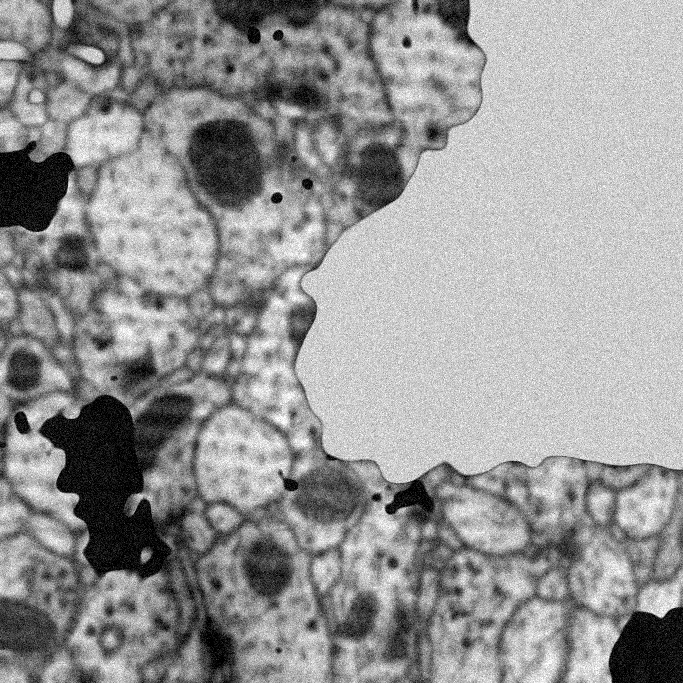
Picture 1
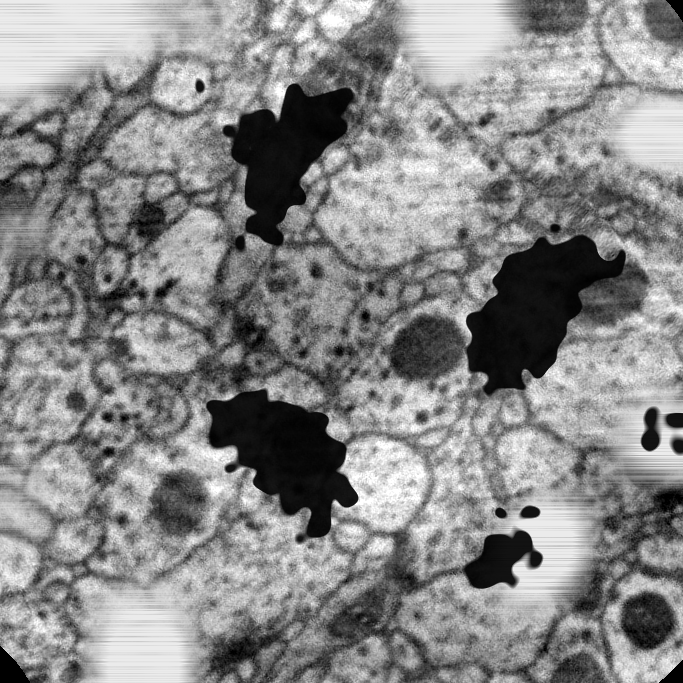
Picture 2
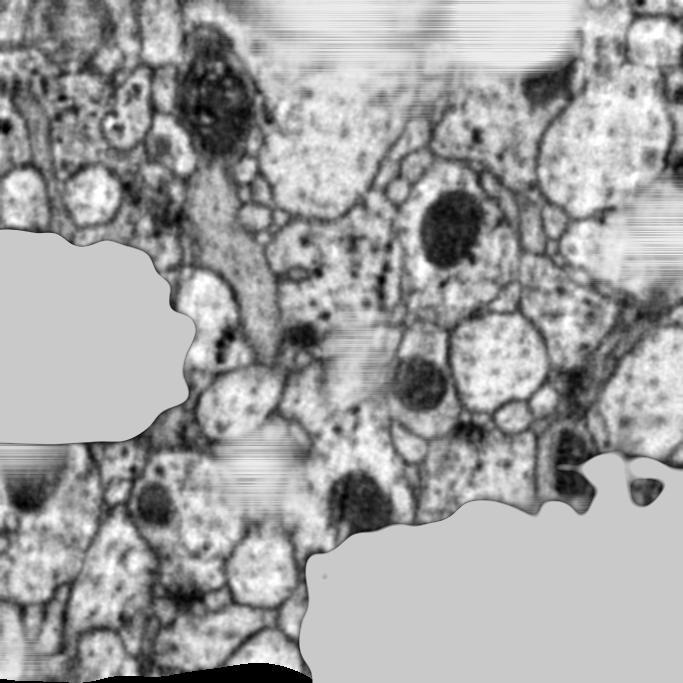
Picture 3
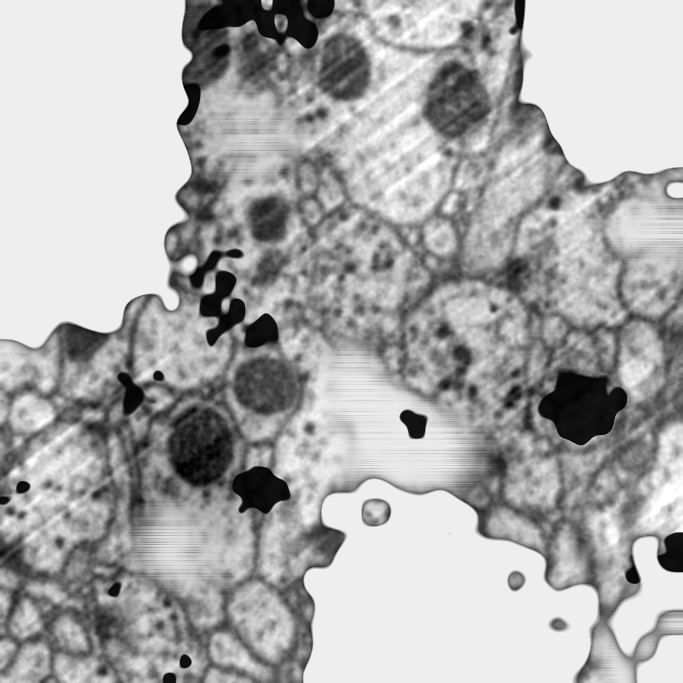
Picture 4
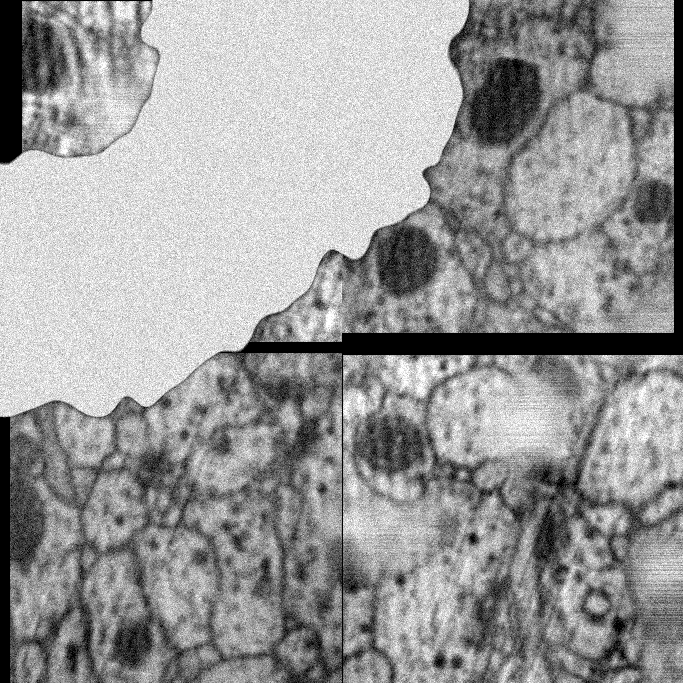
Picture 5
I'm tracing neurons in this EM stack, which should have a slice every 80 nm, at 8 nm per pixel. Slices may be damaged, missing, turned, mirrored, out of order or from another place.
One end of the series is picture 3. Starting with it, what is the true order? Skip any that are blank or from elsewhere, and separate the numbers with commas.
3, 2, 5, 1, 4

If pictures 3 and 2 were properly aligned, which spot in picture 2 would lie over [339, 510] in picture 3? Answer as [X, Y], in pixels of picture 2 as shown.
[158, 488]

